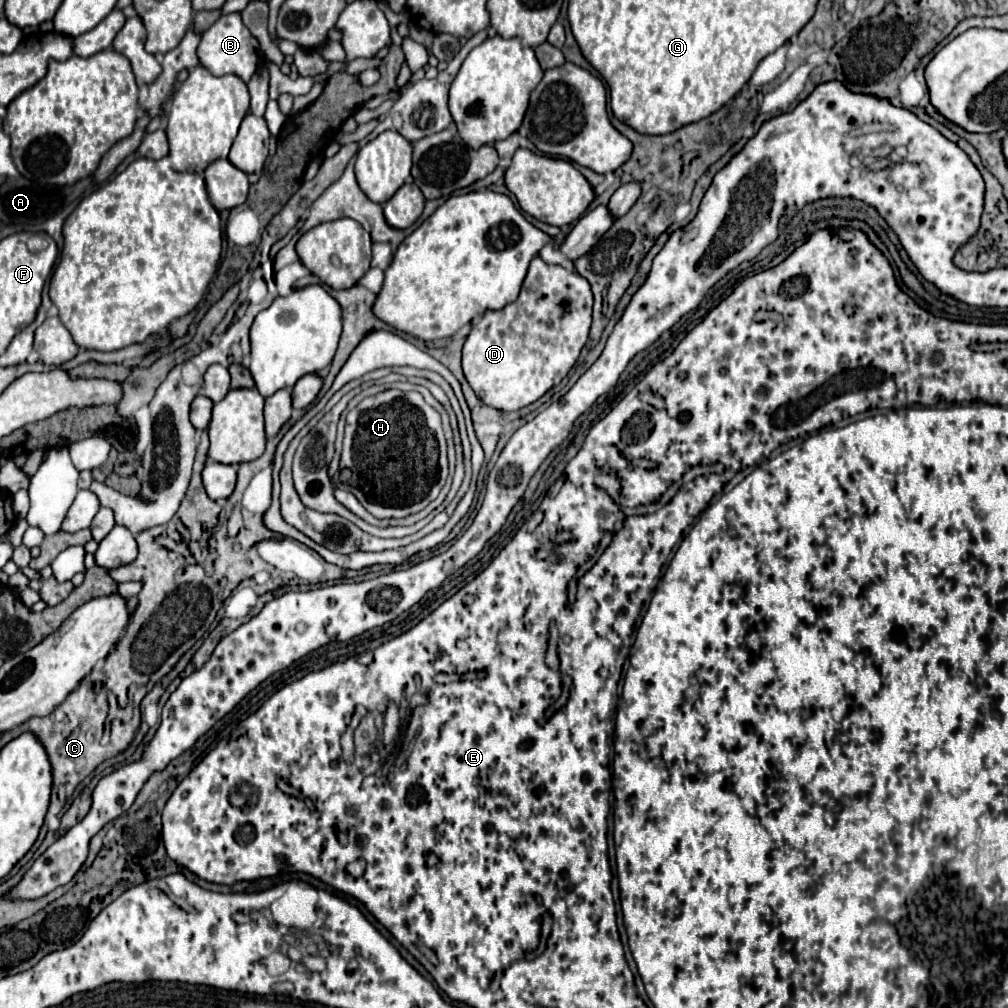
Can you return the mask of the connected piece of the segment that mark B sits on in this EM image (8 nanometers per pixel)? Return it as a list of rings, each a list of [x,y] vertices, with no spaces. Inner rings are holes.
[[[240,12],[224,14],[220,16],[204,34],[198,46],[198,58],[204,68],[208,68],[214,76],[224,76],[224,74],[236,74],[244,82],[250,80],[250,76],[256,72],[260,66],[260,44],[258,40],[250,34],[250,30],[244,26]]]

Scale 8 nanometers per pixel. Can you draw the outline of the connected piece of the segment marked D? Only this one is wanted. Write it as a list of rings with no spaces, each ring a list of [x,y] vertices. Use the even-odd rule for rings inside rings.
[[[536,256],[530,262],[518,300],[504,306],[502,310],[488,310],[482,316],[482,320],[478,320],[472,326],[462,352],[464,376],[474,394],[484,404],[498,408],[502,412],[520,410],[536,402],[552,386],[562,382],[568,370],[576,364],[580,350],[588,340],[590,322],[592,322],[592,292],[588,280],[576,272],[564,270],[562,266],[550,266]]]

